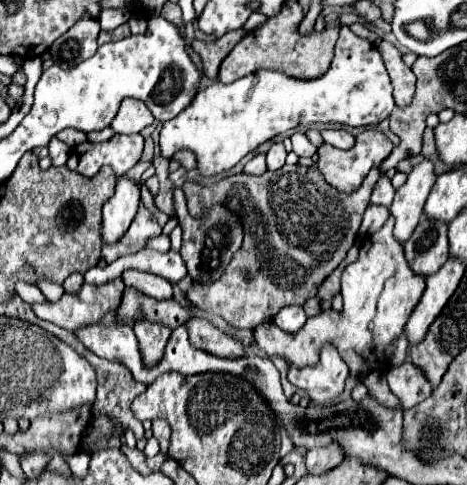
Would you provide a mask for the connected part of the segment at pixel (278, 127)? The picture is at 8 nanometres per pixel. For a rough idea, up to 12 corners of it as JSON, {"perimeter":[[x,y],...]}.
{"perimeter":[[341,25],[331,69],[215,81],[163,123],[221,175],[297,125],[377,125],[395,107],[377,47]]}

